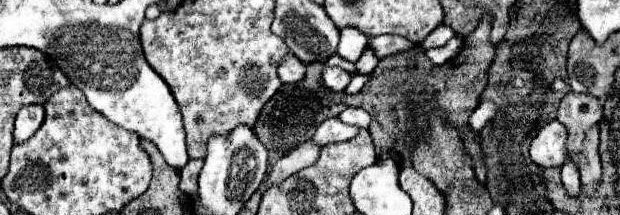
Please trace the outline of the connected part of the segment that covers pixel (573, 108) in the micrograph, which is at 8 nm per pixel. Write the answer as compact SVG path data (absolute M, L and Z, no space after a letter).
M568 93L560 103L556 119L568 129L566 159L574 163L572 157L582 151L586 131L598 125L602 119L602 103L590 95Z

